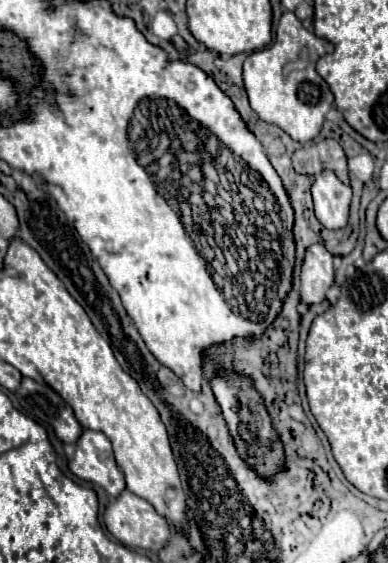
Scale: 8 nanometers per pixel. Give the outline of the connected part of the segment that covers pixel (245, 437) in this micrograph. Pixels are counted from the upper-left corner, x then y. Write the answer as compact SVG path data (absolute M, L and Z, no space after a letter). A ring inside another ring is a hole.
M223 374L211 382L211 388L217 396L221 410L223 410L227 426L235 438L235 446L237 446L239 454L245 460L253 462L257 466L255 470L259 470L259 474L269 474L277 466L283 468L285 466L285 460L281 462L283 448L281 448L279 438L271 426L271 418L269 418L267 410L263 410L259 394L255 394L255 390L251 390L251 380L237 376L237 374ZM241 426L245 426L245 430Z

